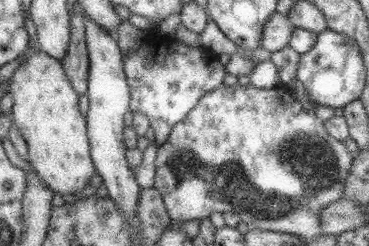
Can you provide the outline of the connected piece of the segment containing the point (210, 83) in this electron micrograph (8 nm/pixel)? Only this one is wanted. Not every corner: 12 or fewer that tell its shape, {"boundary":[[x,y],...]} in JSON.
{"boundary":[[147,34],[125,56],[158,146],[221,86],[212,50]]}

